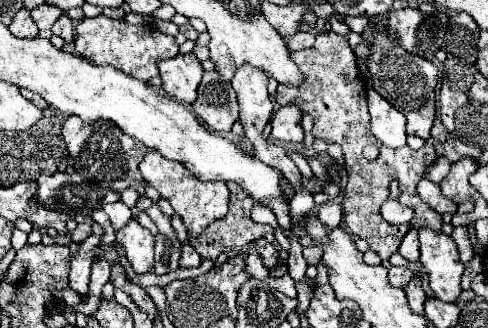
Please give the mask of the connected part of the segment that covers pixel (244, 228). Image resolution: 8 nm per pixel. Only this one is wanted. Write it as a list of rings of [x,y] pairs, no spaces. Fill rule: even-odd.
[[[228,183],[228,189],[232,191],[232,201],[230,201],[228,215],[224,219],[218,219],[216,223],[210,223],[198,239],[190,239],[192,247],[200,253],[202,259],[216,259],[222,251],[228,251],[228,253],[234,253],[234,255],[236,253],[246,253],[248,243],[252,243],[254,239],[264,237],[266,233],[272,233],[270,225],[260,225],[260,223],[254,223],[250,219],[250,209],[256,205],[254,199],[244,195],[242,187],[236,185],[236,183]]]

